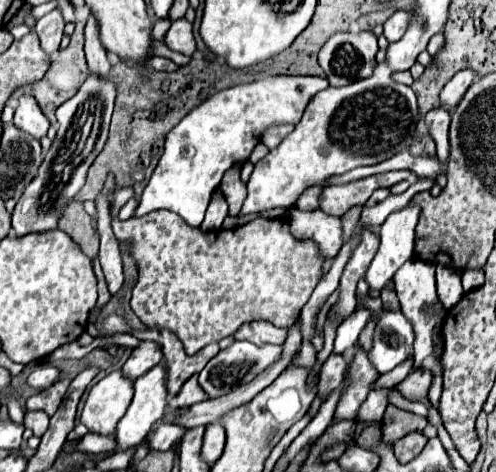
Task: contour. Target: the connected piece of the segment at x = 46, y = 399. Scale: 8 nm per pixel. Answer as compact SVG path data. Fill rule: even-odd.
M68 378L54 382L54 386L42 390L40 394L30 396L28 402L26 402L26 408L28 408L28 410L42 410L42 412L46 412L48 416L54 416L54 412L58 410L60 402L62 402L62 398L64 398L64 394L66 394L68 384L70 384Z

